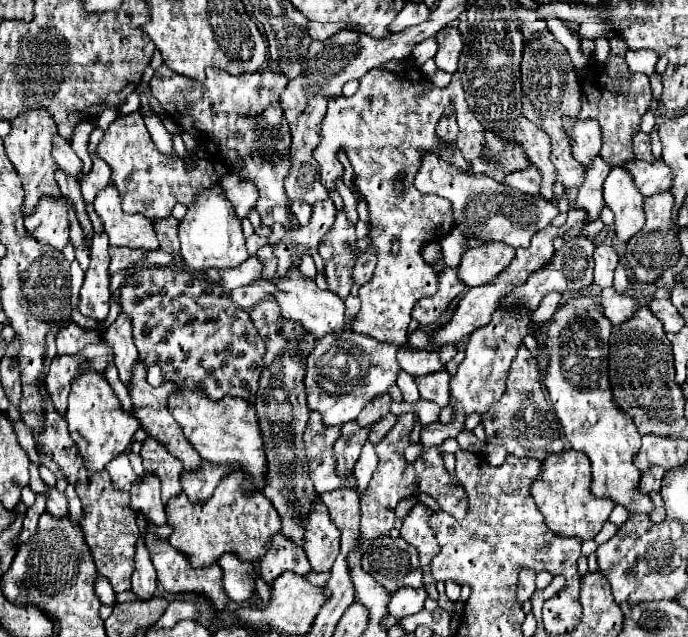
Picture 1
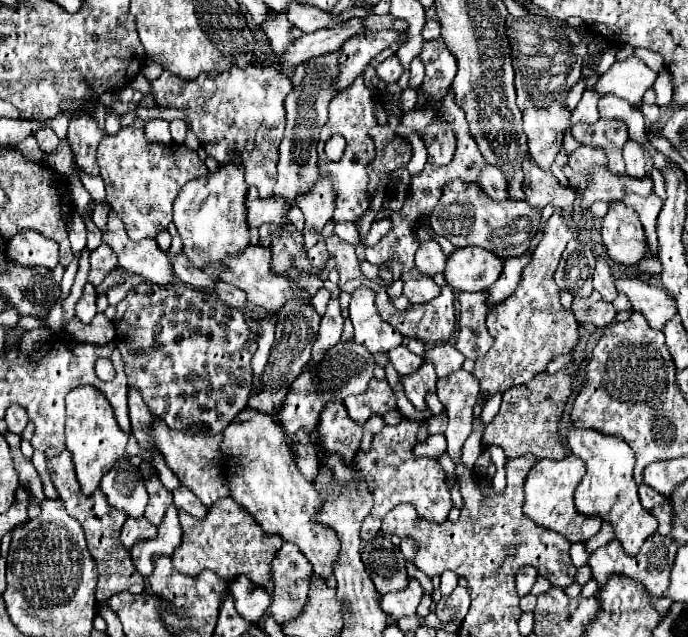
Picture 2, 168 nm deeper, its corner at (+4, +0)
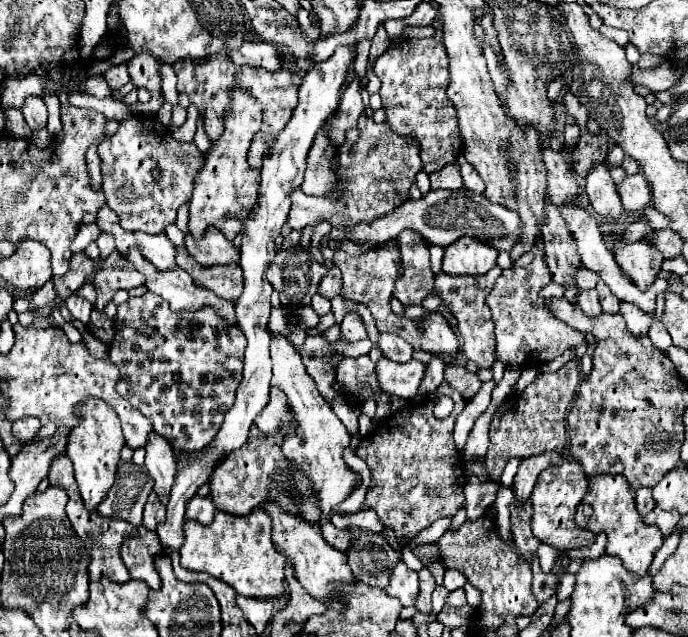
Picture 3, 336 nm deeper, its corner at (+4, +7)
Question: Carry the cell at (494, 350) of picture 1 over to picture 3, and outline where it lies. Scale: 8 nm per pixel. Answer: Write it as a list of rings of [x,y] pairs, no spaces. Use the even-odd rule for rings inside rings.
[[[533,246],[525,256],[517,258],[511,270],[503,270],[497,278],[493,292],[487,298],[487,304],[495,322],[495,360],[501,360],[507,368],[537,368],[557,356],[561,356],[569,346],[579,346],[585,342],[585,336],[579,330],[573,330],[567,322],[553,316],[547,306],[547,298],[541,298],[541,290],[553,278],[545,258],[539,256],[539,246]]]

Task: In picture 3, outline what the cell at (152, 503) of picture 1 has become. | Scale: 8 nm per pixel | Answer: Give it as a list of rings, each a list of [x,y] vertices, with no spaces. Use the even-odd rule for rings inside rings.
[[[145,526],[137,528],[137,536],[127,536],[121,546],[121,558],[135,580],[147,582],[149,588],[159,590],[161,580],[153,566],[153,558],[163,554],[163,546],[157,542],[157,534],[145,530]]]

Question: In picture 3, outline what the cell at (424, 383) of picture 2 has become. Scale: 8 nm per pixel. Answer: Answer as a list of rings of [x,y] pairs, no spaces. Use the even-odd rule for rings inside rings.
[[[381,358],[377,362],[377,376],[381,390],[405,400],[413,400],[417,396],[425,372],[427,364],[419,360],[399,364],[399,362],[389,362],[389,358]]]

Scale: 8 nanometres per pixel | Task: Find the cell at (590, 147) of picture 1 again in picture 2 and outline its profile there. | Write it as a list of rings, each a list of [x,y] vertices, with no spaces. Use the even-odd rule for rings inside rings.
[[[581,145],[577,151],[569,155],[569,167],[581,175],[589,175],[593,173],[595,167],[605,167],[605,165],[607,165],[605,153],[589,145]]]

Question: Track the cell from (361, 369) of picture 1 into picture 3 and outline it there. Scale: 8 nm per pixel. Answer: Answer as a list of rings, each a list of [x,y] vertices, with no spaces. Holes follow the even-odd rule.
[[[277,388],[271,390],[269,404],[255,418],[255,426],[263,434],[271,434],[273,430],[279,430],[279,432],[293,430],[293,422],[289,422],[289,404],[285,402],[285,394],[281,394],[281,390]]]

